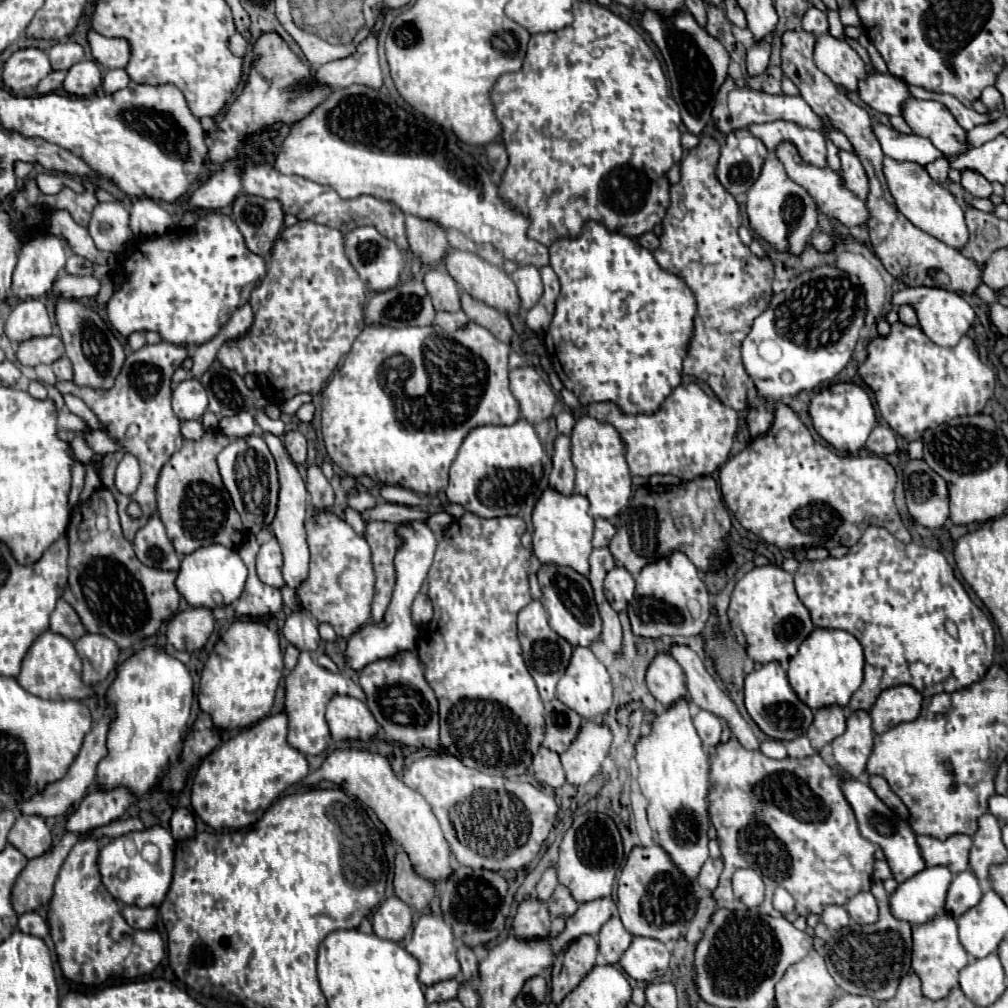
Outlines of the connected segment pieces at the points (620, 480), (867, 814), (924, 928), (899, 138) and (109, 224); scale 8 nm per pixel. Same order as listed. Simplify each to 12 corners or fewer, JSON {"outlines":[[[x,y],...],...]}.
{"outlines":[[[584,415],[572,431],[578,495],[594,519],[632,495],[624,443]],[[868,781],[842,793],[862,837],[882,847],[898,883],[926,867],[916,835]],[[948,913],[912,925],[912,969],[928,999],[958,985],[968,953]],[[886,125],[874,133],[892,159],[928,165],[944,157],[926,137]],[[120,201],[98,203],[88,231],[98,249],[124,251],[132,241]]]}

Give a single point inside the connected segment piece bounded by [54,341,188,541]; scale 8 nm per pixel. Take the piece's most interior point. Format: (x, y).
(136, 411)

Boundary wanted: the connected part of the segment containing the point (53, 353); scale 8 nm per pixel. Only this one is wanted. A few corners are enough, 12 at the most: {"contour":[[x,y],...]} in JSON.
{"contour":[[56,335],[18,343],[16,359],[28,367],[50,365],[64,355]]}

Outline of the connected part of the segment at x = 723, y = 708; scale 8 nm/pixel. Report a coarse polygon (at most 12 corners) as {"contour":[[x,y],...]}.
{"contour":[[672,645],[670,655],[686,675],[690,701],[730,725],[746,749],[756,735],[734,701],[706,671],[690,645]]}

